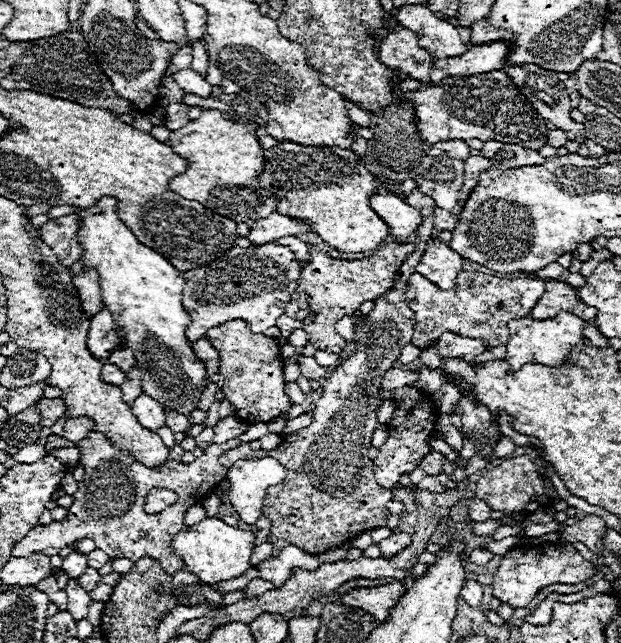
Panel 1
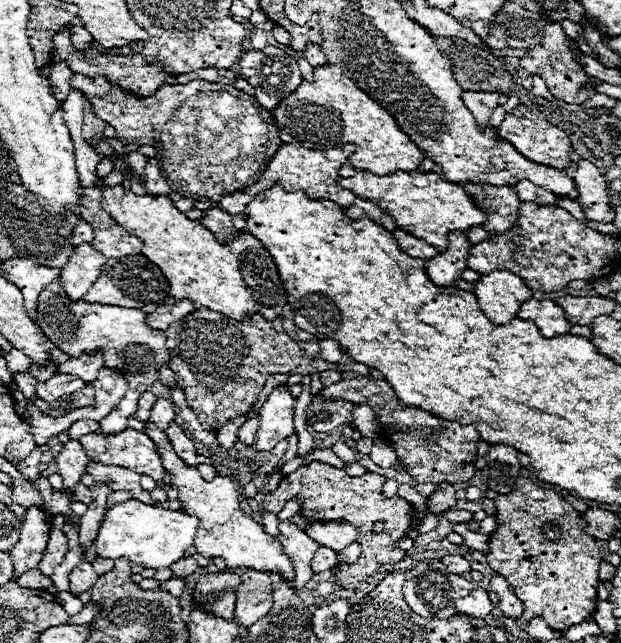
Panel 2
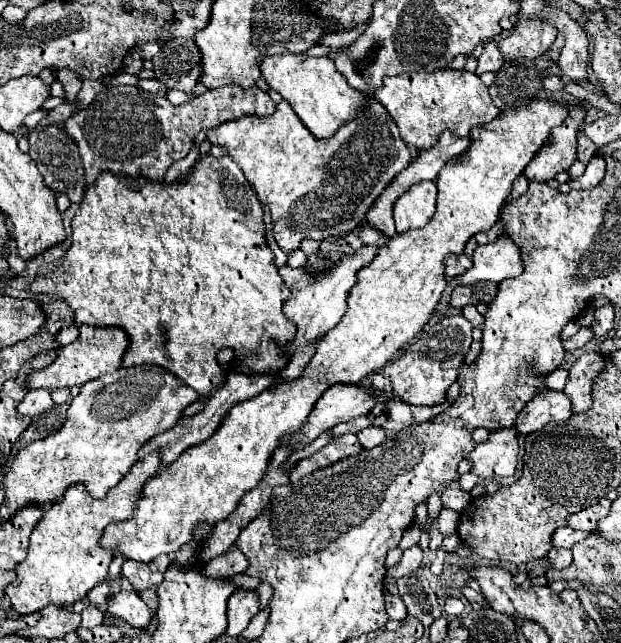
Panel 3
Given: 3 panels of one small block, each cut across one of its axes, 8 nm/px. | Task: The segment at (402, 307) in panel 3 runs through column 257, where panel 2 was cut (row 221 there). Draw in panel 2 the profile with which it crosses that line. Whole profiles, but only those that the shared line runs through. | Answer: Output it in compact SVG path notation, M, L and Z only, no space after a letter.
M396 170L386 176L376 176L372 172L358 172L352 178L338 178L338 184L354 192L358 198L372 200L382 210L390 212L390 216L398 222L398 226L404 232L434 244L440 252L446 250L450 232L454 230L466 232L486 222L486 214L472 202L472 198L464 192L462 186L452 184L434 172Z

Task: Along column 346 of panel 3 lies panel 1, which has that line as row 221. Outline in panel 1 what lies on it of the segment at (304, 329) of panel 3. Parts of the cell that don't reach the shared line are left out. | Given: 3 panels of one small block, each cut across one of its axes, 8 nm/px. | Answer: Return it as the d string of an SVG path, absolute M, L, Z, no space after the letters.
M274 212L268 218L258 218L254 222L254 226L250 228L248 240L260 246L278 238L284 238L284 236L298 236L302 232L308 232L308 222L298 222L290 216L282 216Z

